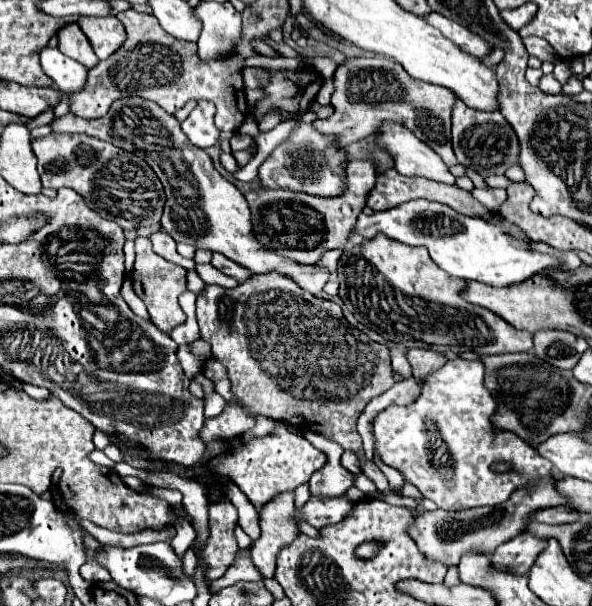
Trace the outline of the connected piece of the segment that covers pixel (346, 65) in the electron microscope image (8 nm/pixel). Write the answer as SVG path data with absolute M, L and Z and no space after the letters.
M270 37L264 41L284 57L296 58L301 63L311 64L323 78L329 80L333 76L335 112L333 116L325 120L313 120L311 124L321 134L335 136L339 146L347 146L361 138L367 138L377 130L377 126L383 120L393 120L407 126L417 138L427 142L427 146L431 146L447 166L457 164L457 158L451 148L451 110L457 96L451 90L415 80L399 62L383 56L345 58L345 62L337 66L331 58L302 56L286 43L276 43Z

